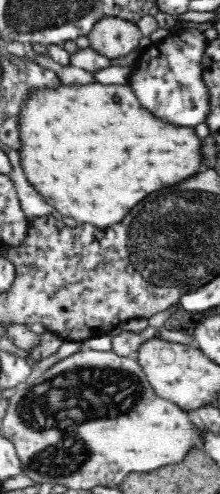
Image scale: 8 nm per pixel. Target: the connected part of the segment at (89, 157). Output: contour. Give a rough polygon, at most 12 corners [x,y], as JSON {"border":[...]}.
{"border":[[128,84],[30,89],[23,173],[107,228],[197,172],[194,127]]}

